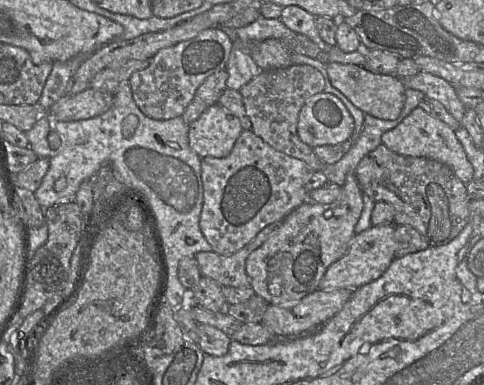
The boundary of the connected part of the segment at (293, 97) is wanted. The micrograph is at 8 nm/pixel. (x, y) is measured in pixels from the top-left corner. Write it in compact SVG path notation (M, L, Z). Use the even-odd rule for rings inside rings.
M306 64L291 65L289 67L273 70L262 70L257 76L247 82L240 90L247 116L251 121L251 131L274 149L284 154L302 160L314 172L323 172L326 164L313 152L313 148L301 141L297 134L299 112L304 103L312 96L323 92L324 78L314 67Z

